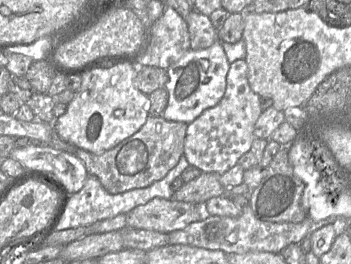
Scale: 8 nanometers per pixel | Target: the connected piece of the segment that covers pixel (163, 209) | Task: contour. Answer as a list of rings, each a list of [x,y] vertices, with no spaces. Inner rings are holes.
[[[154,198],[125,215],[127,228],[153,230],[166,234],[181,230],[207,216],[203,205],[162,198]]]

